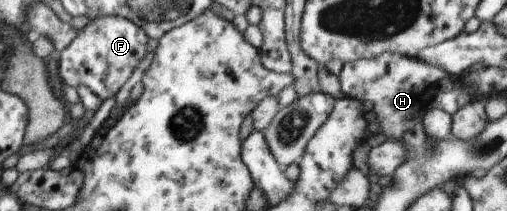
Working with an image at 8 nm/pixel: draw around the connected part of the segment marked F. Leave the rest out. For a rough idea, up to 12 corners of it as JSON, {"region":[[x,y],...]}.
{"region":[[121,16],[97,17],[60,51],[64,85],[115,97],[149,37]]}

